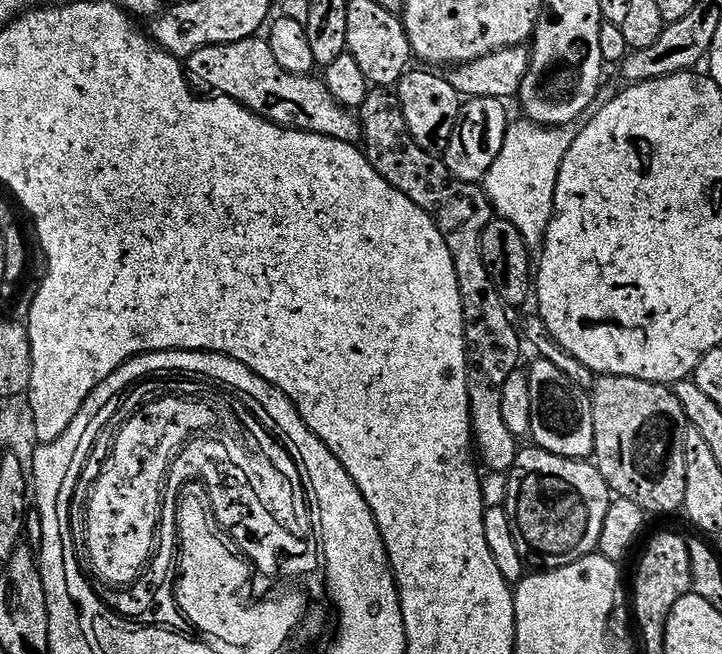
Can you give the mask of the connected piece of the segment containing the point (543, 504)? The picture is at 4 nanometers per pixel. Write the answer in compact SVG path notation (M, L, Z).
M553 456L546 472L515 473L508 483L506 511L520 559L533 569L547 570L593 555L600 546L609 503L609 486L592 462Z

